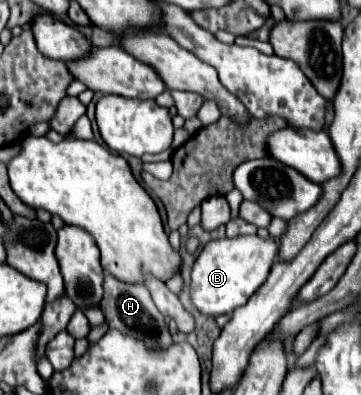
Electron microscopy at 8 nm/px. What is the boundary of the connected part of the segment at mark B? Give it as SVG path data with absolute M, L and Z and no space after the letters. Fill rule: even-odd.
M238 236L212 240L204 246L192 268L192 302L208 316L232 314L234 308L242 306L268 278L278 246L272 238L260 236Z

